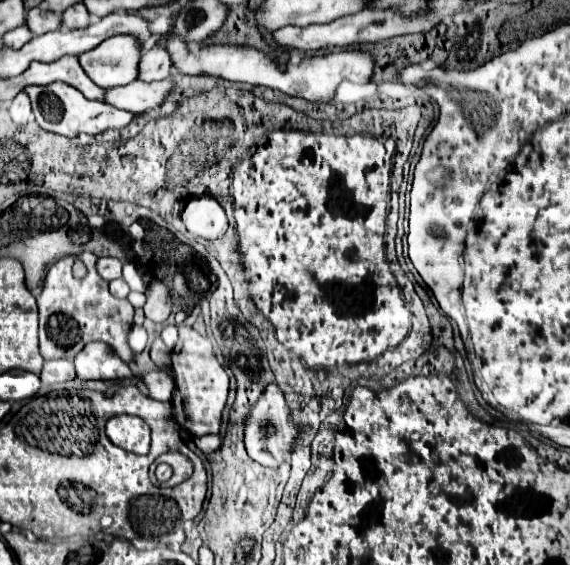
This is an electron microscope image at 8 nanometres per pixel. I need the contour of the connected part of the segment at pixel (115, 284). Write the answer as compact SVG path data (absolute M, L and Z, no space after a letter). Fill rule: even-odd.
M114 279L114 281L110 281L110 291L112 291L114 297L122 297L122 299L126 299L128 293L130 293L130 287L126 285L124 279Z

